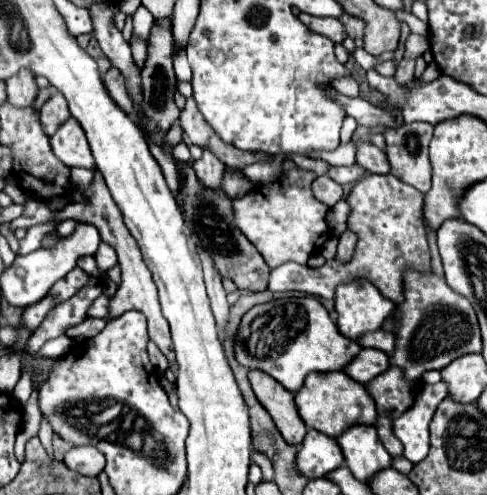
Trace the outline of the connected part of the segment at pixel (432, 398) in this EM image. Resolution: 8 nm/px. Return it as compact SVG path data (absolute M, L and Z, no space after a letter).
M445 382L423 384L421 392L415 396L409 410L393 422L393 432L403 444L403 456L417 464L429 452L429 422L439 406L439 402L447 396Z

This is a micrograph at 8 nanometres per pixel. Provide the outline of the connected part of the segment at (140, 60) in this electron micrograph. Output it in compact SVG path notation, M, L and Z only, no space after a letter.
M131 40L131 50L133 50L133 58L135 58L137 66L143 68L143 64L147 60L147 44L143 40Z

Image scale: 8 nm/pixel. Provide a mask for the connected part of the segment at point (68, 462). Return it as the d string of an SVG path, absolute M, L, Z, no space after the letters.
M79 446L71 448L65 456L65 466L81 472L83 476L97 476L105 468L105 456L93 446Z

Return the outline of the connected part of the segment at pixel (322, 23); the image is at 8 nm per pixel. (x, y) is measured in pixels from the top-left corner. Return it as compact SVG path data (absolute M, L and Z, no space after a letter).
M301 14L299 20L307 28L311 28L317 34L327 36L335 44L341 44L347 38L347 30L345 30L345 26L341 24L339 18L317 18L317 16L309 16L309 14Z

